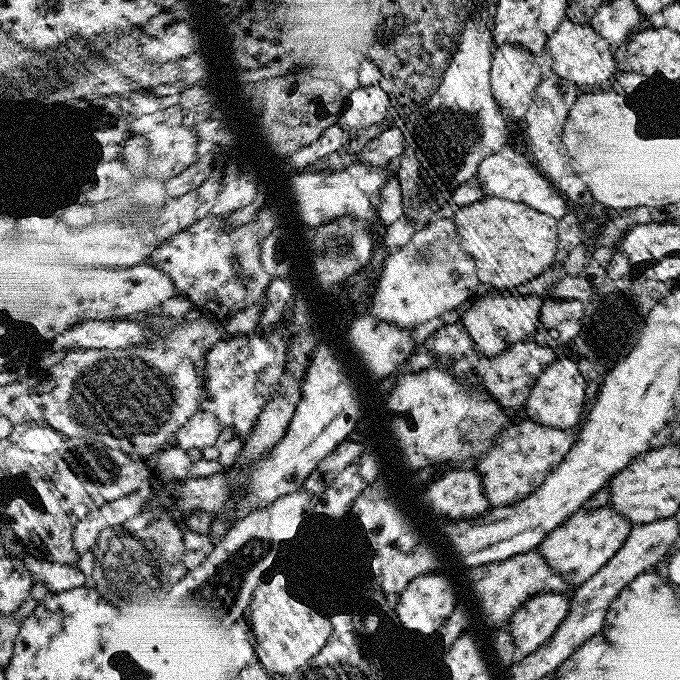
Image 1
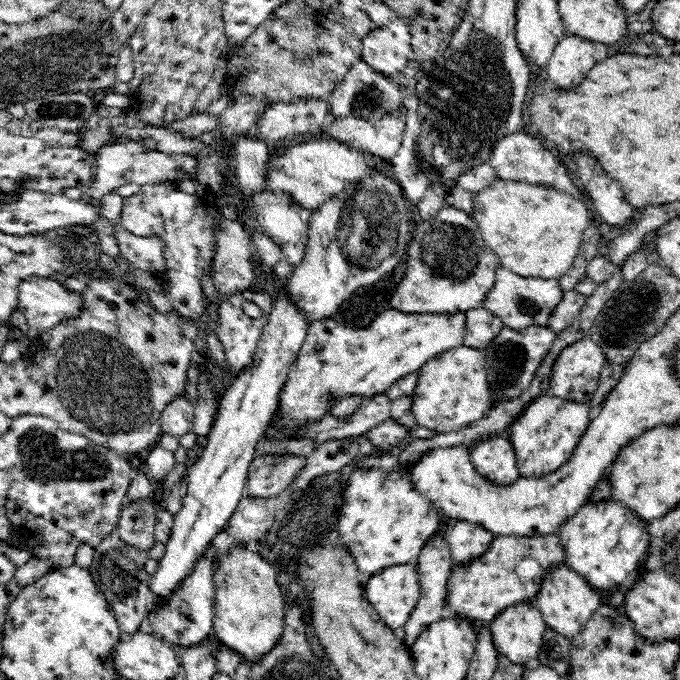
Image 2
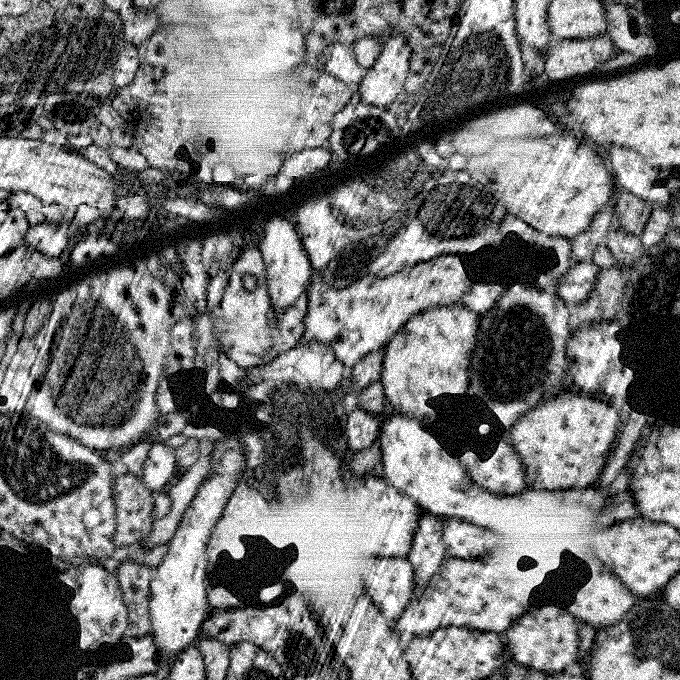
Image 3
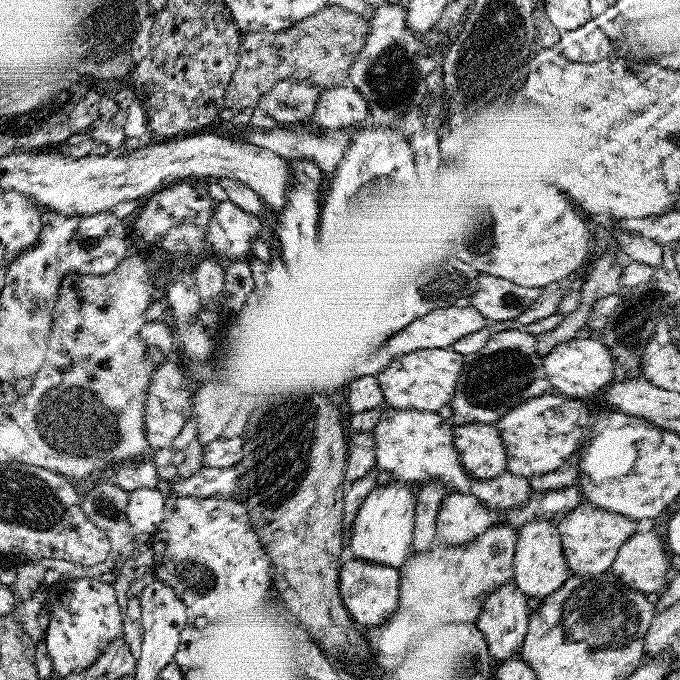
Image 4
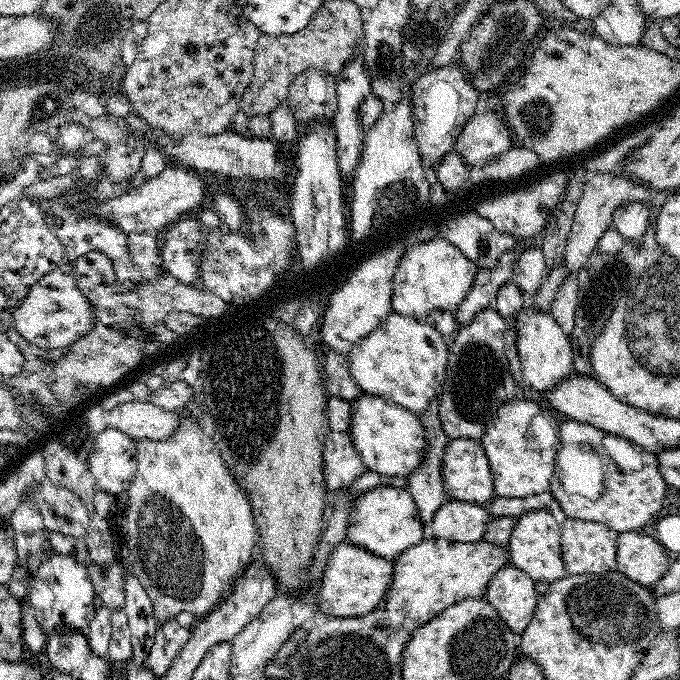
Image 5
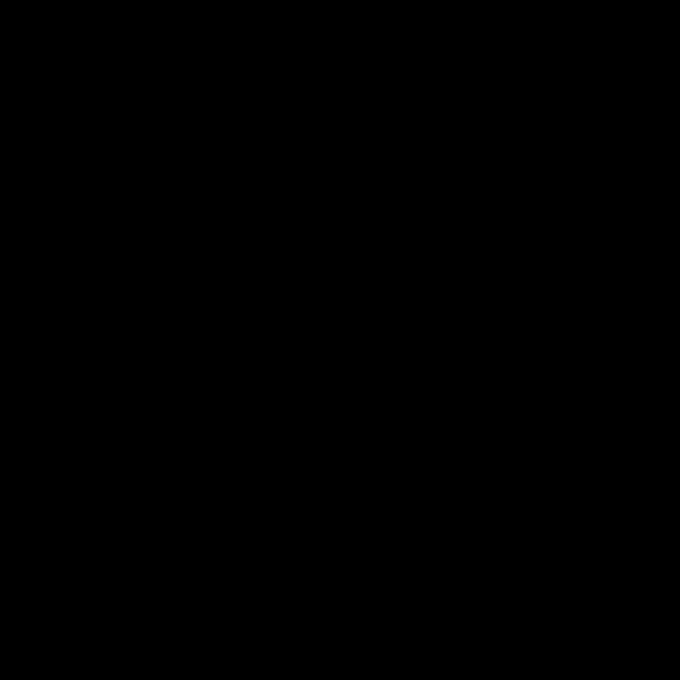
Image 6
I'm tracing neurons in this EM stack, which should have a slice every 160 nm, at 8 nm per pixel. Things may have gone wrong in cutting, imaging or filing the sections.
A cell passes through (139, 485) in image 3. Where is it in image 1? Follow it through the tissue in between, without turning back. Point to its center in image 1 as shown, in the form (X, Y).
(168, 538)

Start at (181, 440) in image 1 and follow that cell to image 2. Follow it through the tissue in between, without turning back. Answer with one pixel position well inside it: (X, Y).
(178, 418)

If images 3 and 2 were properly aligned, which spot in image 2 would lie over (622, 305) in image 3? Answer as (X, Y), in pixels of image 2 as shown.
(590, 324)

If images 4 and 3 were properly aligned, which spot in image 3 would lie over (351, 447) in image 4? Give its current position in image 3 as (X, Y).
(344, 439)

